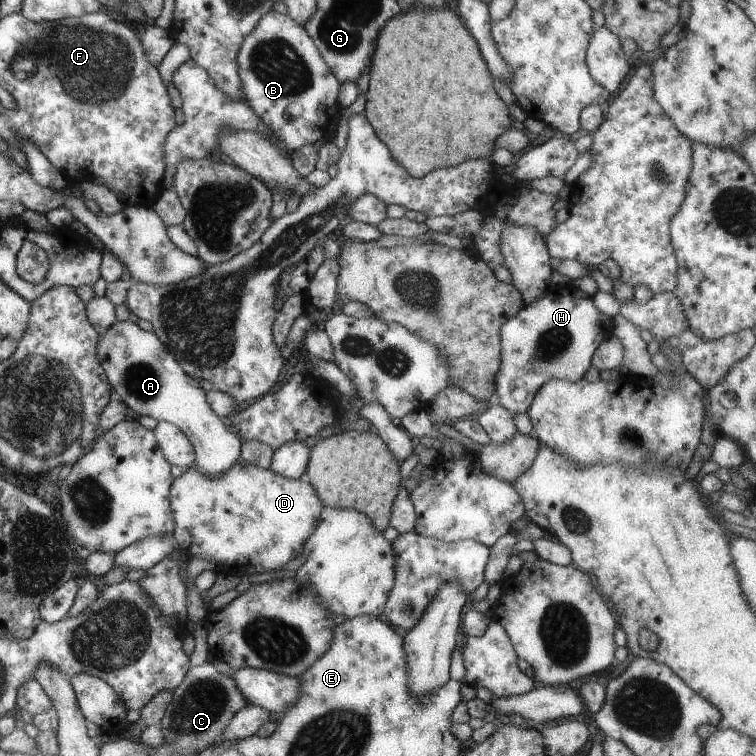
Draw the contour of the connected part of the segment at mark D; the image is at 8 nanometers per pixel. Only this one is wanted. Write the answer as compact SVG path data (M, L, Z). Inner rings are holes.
M237 458L235 464L219 476L203 476L197 468L189 466L188 470L172 479L169 498L174 518L174 543L181 554L212 560L215 573L242 578L255 572L277 570L295 558L317 526L323 508L317 492L303 478L283 478L268 468L247 464L241 458Z

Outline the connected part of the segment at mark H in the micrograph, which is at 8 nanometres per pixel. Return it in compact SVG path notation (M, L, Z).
M572 283L563 286L551 286L539 300L531 304L523 304L515 316L505 320L499 328L501 354L499 354L499 370L494 376L494 402L501 405L511 414L527 412L537 389L547 380L579 380L589 366L592 354L605 338L611 336L612 317L599 312L588 297L574 287Z

